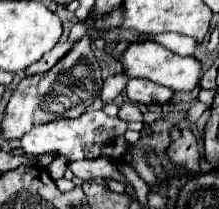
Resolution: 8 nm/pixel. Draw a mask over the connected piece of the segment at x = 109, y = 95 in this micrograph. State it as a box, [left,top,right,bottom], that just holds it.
[100,73,129,103]

